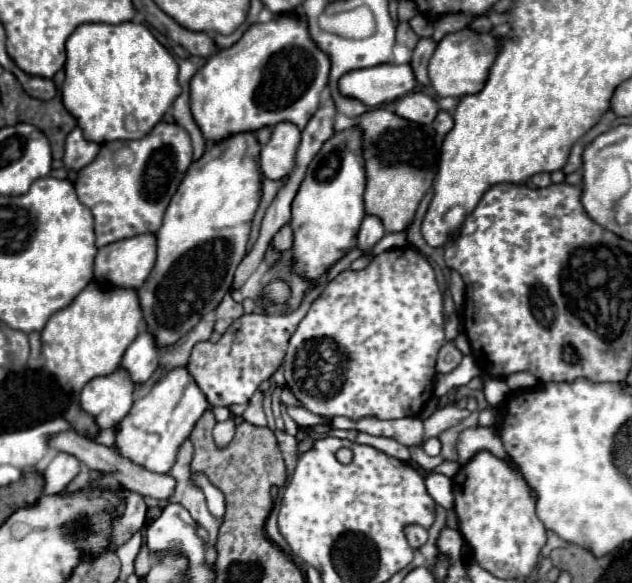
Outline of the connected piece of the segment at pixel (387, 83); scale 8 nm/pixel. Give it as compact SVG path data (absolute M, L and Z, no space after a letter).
M385 64L369 70L353 70L339 82L341 96L359 100L365 106L379 106L387 100L397 100L417 88L409 64Z

